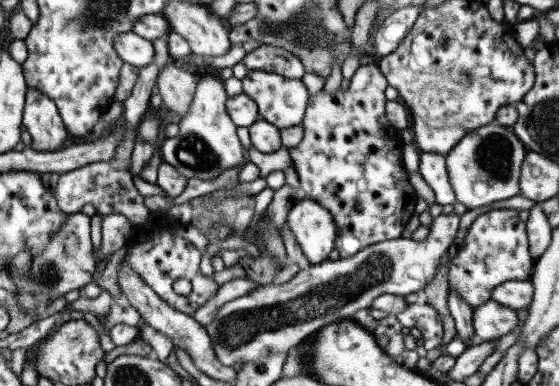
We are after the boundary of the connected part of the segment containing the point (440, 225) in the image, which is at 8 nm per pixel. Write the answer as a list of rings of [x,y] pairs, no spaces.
[[[446,210],[437,218],[433,218],[428,236],[422,241],[400,237],[369,244],[348,258],[335,260],[327,258],[318,264],[310,265],[306,270],[298,271],[283,284],[259,285],[243,296],[224,302],[212,321],[203,326],[210,337],[210,346],[214,350],[218,363],[231,367],[238,362],[248,363],[272,353],[286,354],[288,348],[298,346],[317,328],[333,323],[337,319],[350,318],[354,312],[369,308],[369,304],[377,296],[400,295],[402,297],[412,291],[421,292],[438,270],[440,256],[444,251],[446,252],[456,236],[459,219],[458,215]]]

